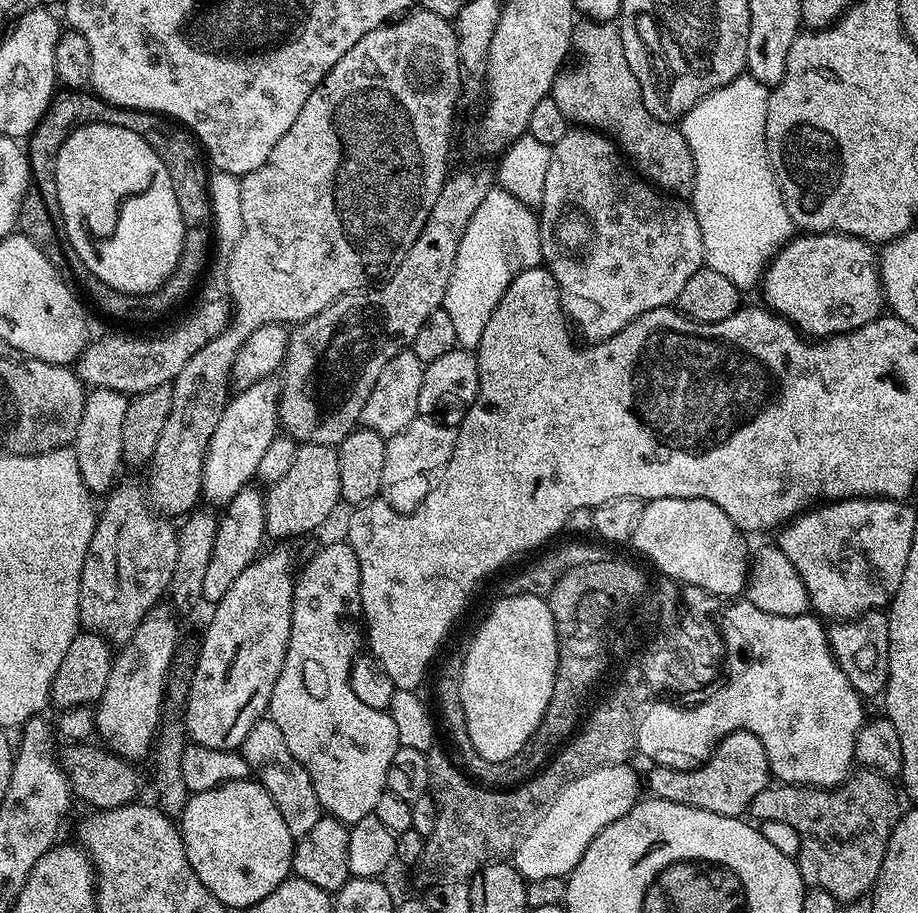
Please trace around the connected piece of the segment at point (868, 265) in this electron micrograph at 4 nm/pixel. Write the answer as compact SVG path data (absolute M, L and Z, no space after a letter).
M814 232L811 234L796 234L792 239L772 257L768 267L765 268L762 277L762 289L764 288L763 303L771 311L781 315L784 319L792 323L805 337L808 338L827 338L830 336L841 336L843 332L852 332L855 328L866 326L874 322L885 311L886 301L884 299L884 287L880 281L880 266L878 263L878 252L869 241L858 238L857 236L847 236L841 232Z

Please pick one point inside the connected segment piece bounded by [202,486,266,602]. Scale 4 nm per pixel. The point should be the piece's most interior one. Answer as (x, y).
(241, 533)

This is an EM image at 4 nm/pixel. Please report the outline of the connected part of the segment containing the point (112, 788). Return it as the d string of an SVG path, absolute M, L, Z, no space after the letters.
M72 742L64 747L59 749L58 759L68 775L72 795L77 801L85 800L90 806L89 809L103 810L131 804L139 797L136 795L139 794L144 780L140 777L140 772L136 769L139 767L135 763L123 760L121 756L109 752L103 746L95 748L92 742Z

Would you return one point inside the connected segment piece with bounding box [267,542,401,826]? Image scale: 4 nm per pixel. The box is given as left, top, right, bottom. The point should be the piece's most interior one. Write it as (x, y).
(346, 746)

